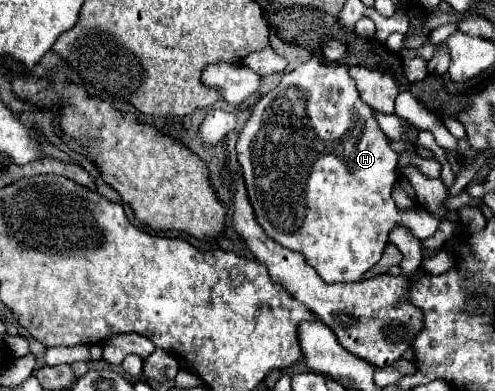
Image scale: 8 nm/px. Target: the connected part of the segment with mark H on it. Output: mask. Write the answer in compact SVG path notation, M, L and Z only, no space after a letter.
M329 41L323 45L323 55L331 61L329 65L321 57L313 55L309 61L283 75L279 87L263 95L253 105L253 115L237 141L237 159L243 169L243 179L257 223L269 237L273 237L275 243L303 253L305 261L325 283L361 281L363 275L381 259L387 235L395 223L405 225L419 241L435 235L441 223L419 205L405 213L397 211L395 201L391 199L391 189L397 181L393 173L397 153L389 147L385 133L377 127L371 109L361 101L359 91L347 73L349 67L333 63L339 61L345 51L345 43Z

